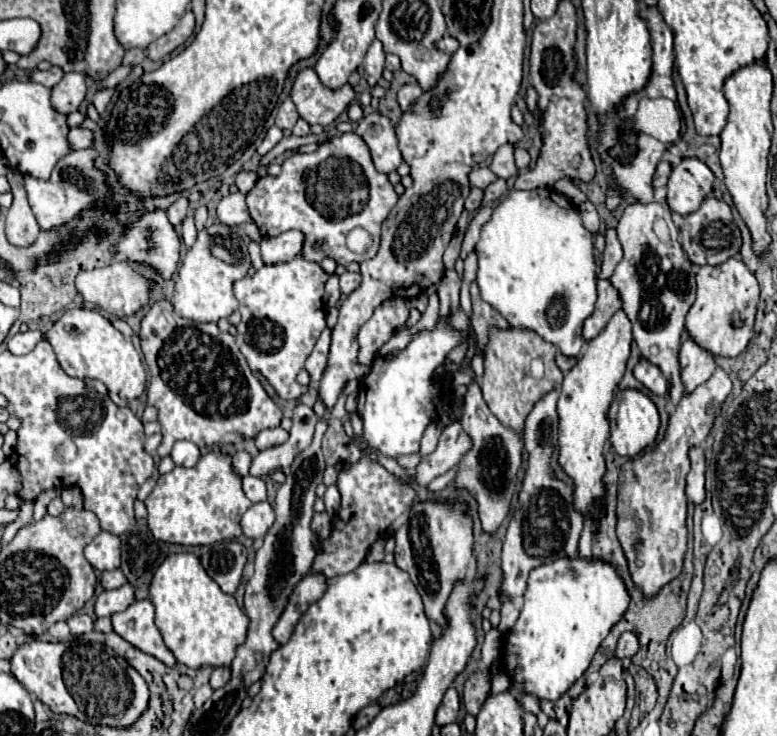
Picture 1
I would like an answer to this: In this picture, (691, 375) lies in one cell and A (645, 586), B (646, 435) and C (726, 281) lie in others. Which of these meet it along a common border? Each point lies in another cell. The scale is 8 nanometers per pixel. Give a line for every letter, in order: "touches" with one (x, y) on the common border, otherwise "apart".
A: touches (702, 383)
B: apart
C: touches (701, 347)

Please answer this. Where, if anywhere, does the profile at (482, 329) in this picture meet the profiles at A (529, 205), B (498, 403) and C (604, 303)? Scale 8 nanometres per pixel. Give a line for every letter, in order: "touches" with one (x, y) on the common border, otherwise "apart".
A: touches (491, 305)
B: touches (488, 335)
C: apart

